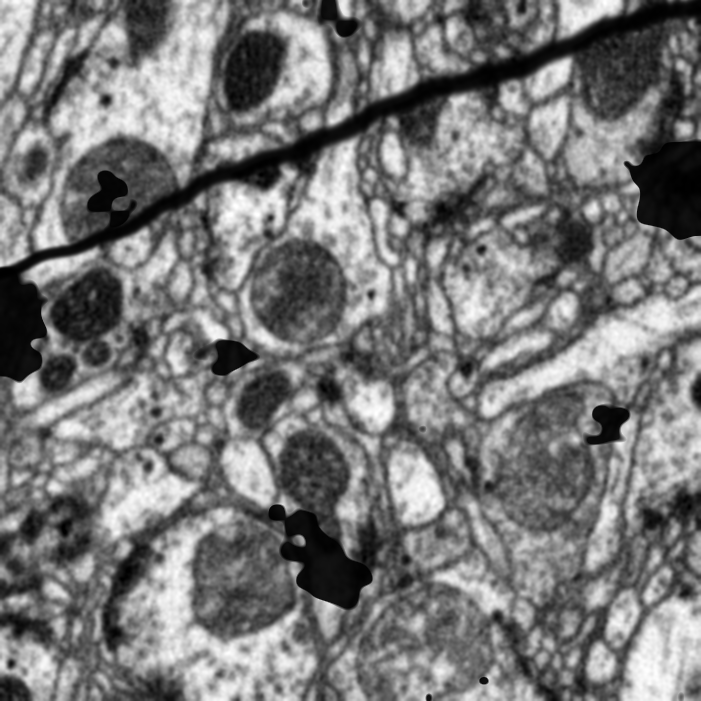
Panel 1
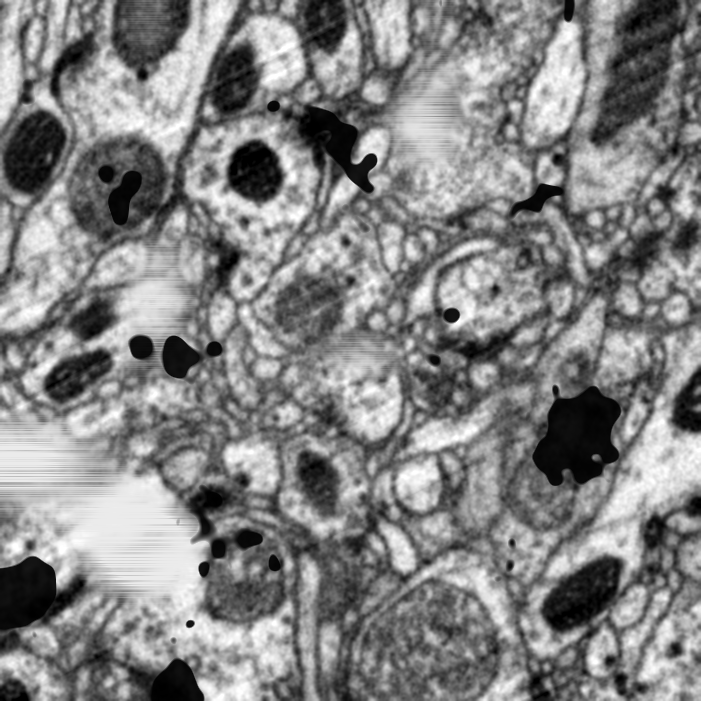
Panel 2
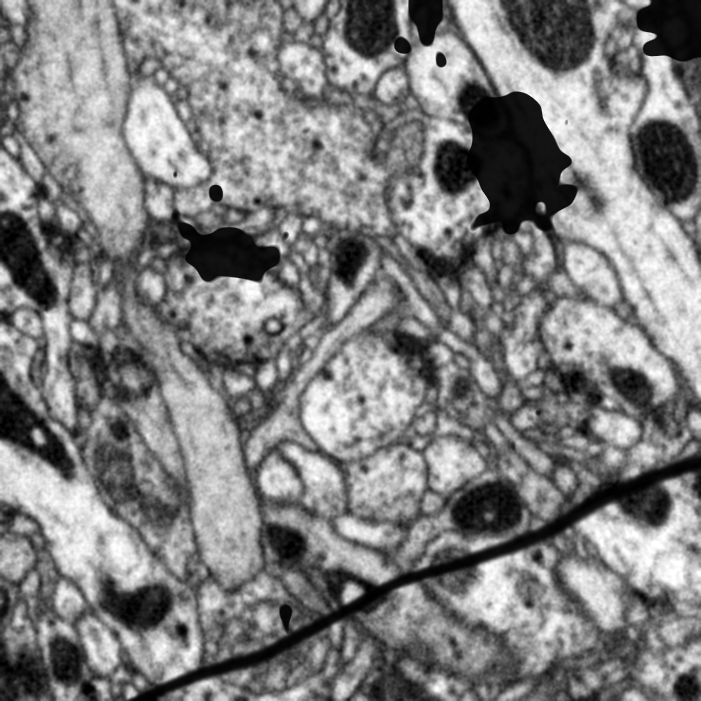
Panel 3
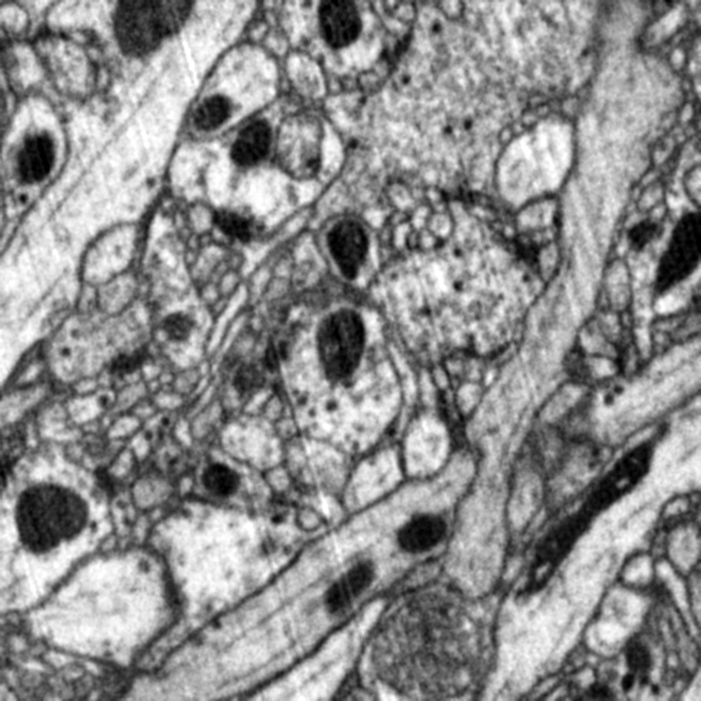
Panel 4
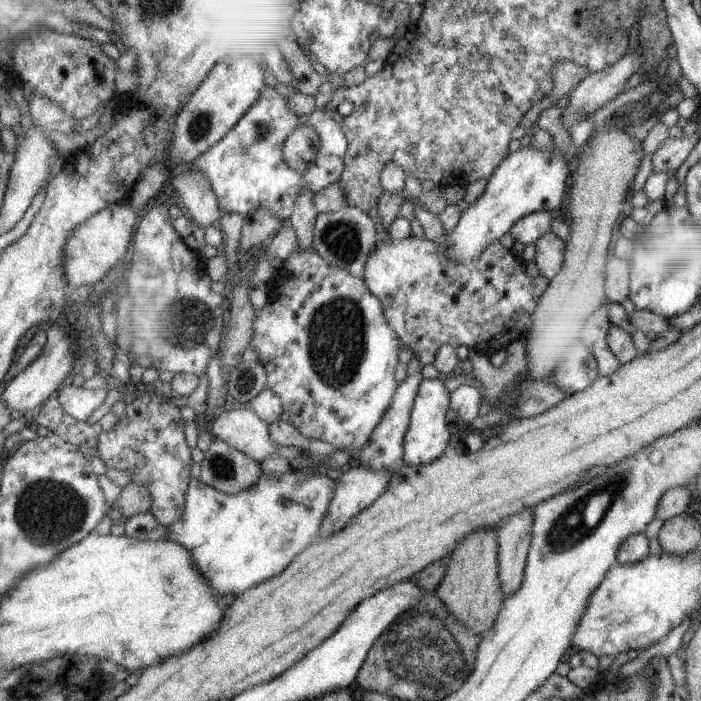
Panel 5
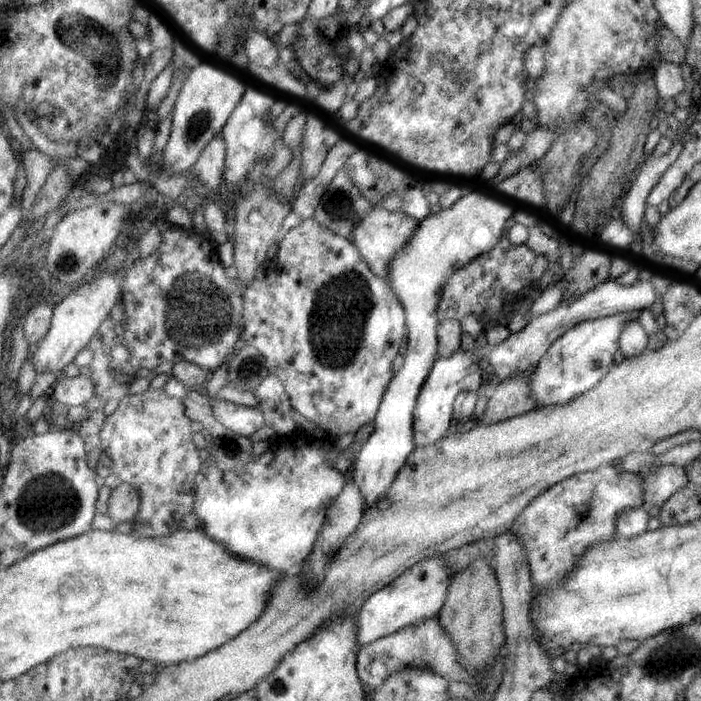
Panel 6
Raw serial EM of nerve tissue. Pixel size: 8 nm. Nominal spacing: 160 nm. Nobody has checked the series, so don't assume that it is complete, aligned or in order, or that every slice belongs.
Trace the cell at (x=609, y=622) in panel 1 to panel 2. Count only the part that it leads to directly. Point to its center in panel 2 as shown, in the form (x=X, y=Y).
(x=627, y=613)

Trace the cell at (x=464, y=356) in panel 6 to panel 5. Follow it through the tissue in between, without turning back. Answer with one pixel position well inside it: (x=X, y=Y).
(x=428, y=437)

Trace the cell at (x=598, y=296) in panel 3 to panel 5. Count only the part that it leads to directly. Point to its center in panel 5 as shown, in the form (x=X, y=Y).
(x=96, y=247)

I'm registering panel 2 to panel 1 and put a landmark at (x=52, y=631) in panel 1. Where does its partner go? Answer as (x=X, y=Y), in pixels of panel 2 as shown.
(x=55, y=639)

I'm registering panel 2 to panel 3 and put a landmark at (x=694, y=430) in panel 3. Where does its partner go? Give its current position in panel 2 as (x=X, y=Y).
(x=13, y=413)

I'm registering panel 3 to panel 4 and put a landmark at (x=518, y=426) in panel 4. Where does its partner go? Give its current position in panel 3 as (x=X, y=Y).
(x=185, y=433)

